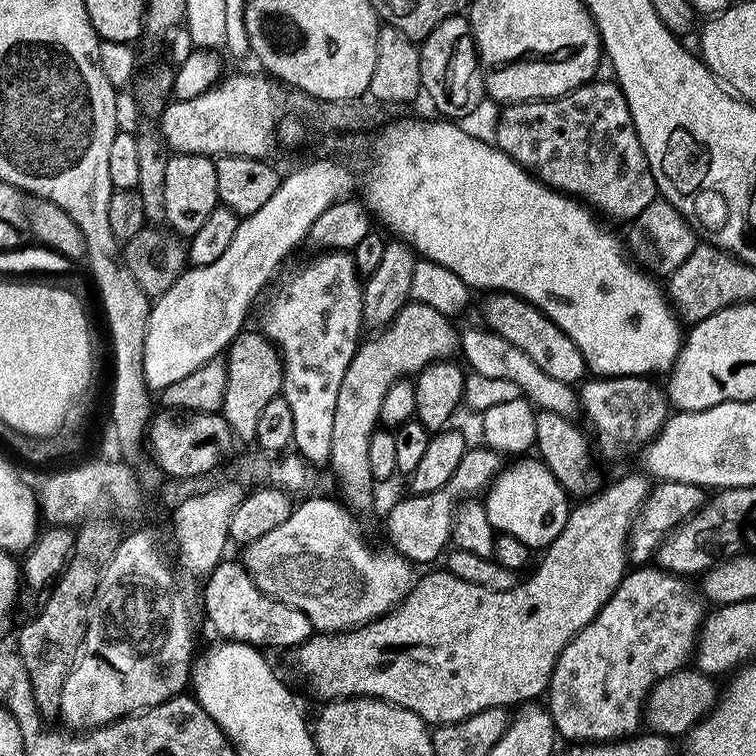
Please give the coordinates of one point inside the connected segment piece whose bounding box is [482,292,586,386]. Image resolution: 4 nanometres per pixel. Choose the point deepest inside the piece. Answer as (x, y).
(511, 317)

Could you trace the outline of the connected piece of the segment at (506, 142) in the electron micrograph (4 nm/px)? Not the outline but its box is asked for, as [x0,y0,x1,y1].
[494,79,657,222]

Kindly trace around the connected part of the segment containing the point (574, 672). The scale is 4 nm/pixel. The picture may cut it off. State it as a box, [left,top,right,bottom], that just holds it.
[546,566,705,742]

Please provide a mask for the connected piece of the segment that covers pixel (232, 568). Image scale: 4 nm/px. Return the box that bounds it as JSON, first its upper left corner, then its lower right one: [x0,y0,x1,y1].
[204,559,314,650]

